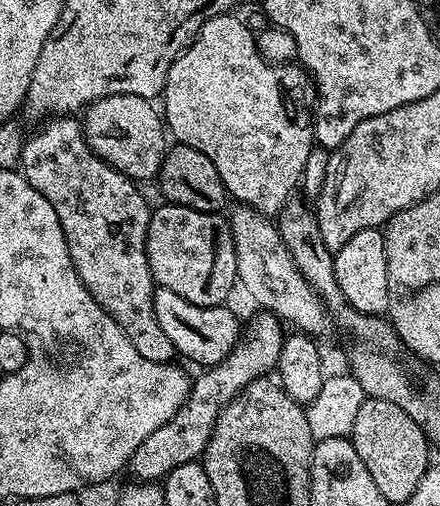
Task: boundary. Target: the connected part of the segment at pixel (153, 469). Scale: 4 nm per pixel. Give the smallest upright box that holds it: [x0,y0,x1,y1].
[128,310,287,481]

